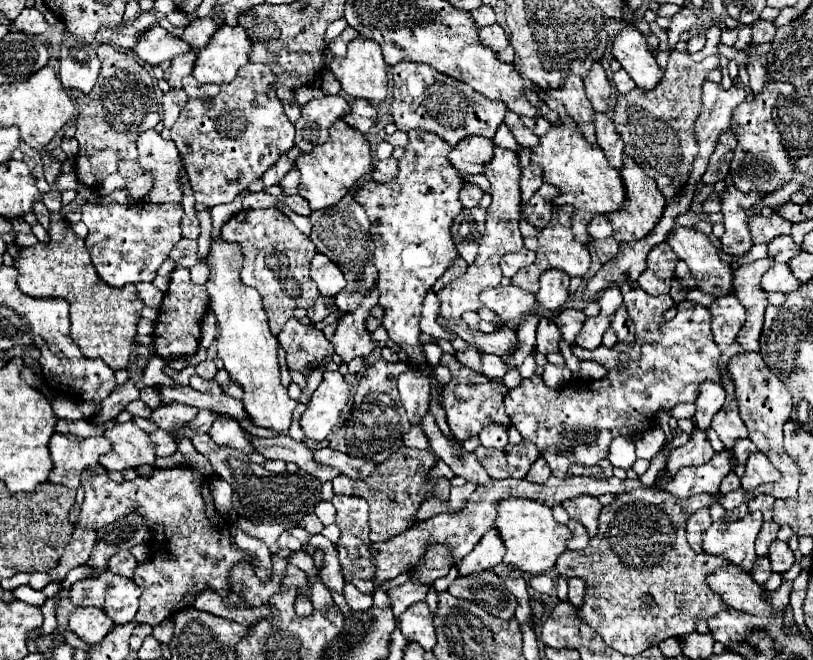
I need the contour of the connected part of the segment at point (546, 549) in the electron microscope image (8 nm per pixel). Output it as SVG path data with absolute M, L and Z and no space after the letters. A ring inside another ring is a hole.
M506 498L496 504L496 510L498 518L494 526L506 546L504 564L528 574L548 572L556 564L556 558L566 550L566 542L572 536L570 530L552 518L552 510L548 506L538 504L534 500Z

